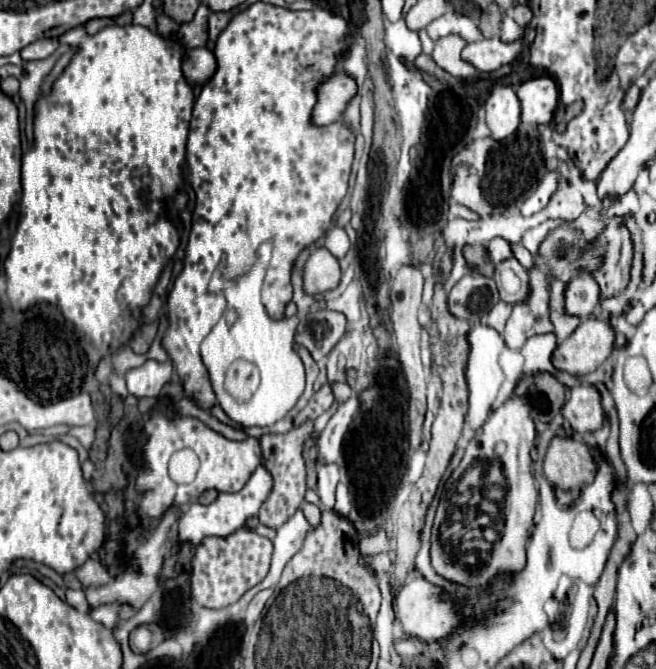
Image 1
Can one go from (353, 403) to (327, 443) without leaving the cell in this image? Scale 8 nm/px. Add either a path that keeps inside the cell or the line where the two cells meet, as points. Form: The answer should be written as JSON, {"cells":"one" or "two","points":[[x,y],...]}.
{"cells":"one","points":[[329,449]]}

